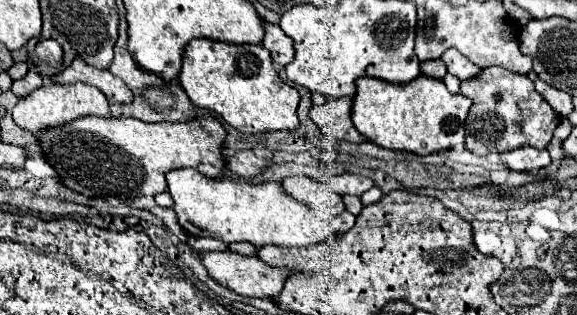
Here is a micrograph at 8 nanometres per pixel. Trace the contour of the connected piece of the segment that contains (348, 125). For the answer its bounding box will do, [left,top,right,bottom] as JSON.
[310,97,364,143]

